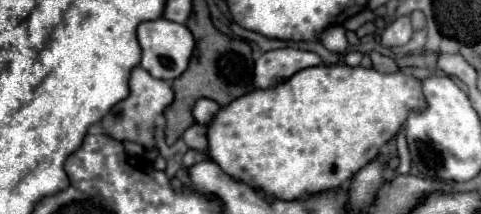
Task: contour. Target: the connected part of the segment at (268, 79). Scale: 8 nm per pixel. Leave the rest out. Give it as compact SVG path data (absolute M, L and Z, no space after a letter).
M281 48L261 54L255 60L253 68L253 86L255 88L269 88L277 82L285 82L291 78L297 70L319 66L321 58L313 52L295 50L295 48Z

